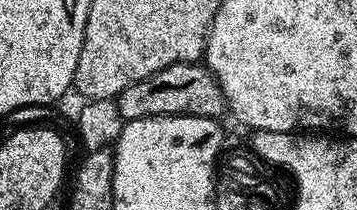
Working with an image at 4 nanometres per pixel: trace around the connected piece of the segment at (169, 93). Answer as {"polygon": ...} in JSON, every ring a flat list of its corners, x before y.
{"polygon":[[177,62,136,84,128,84,128,88,118,94,116,103,120,117,126,122,169,114,191,114,218,120,228,110,226,97,214,79,214,73,198,62]]}

